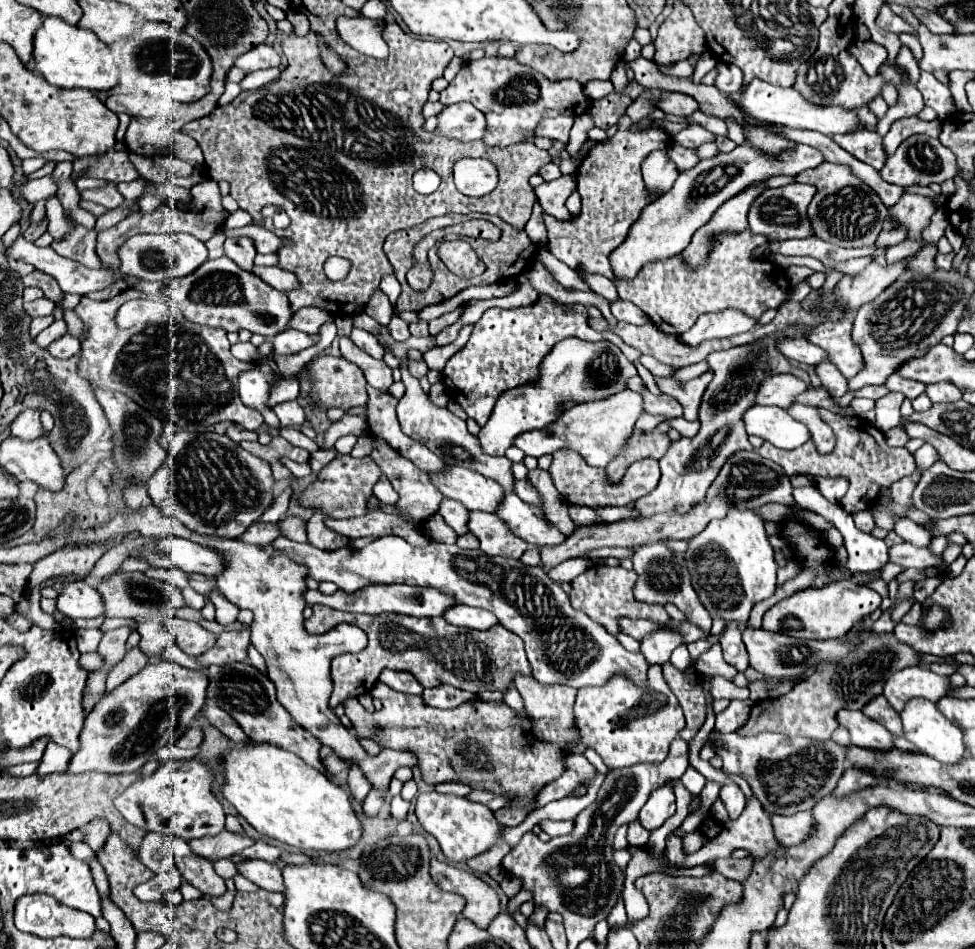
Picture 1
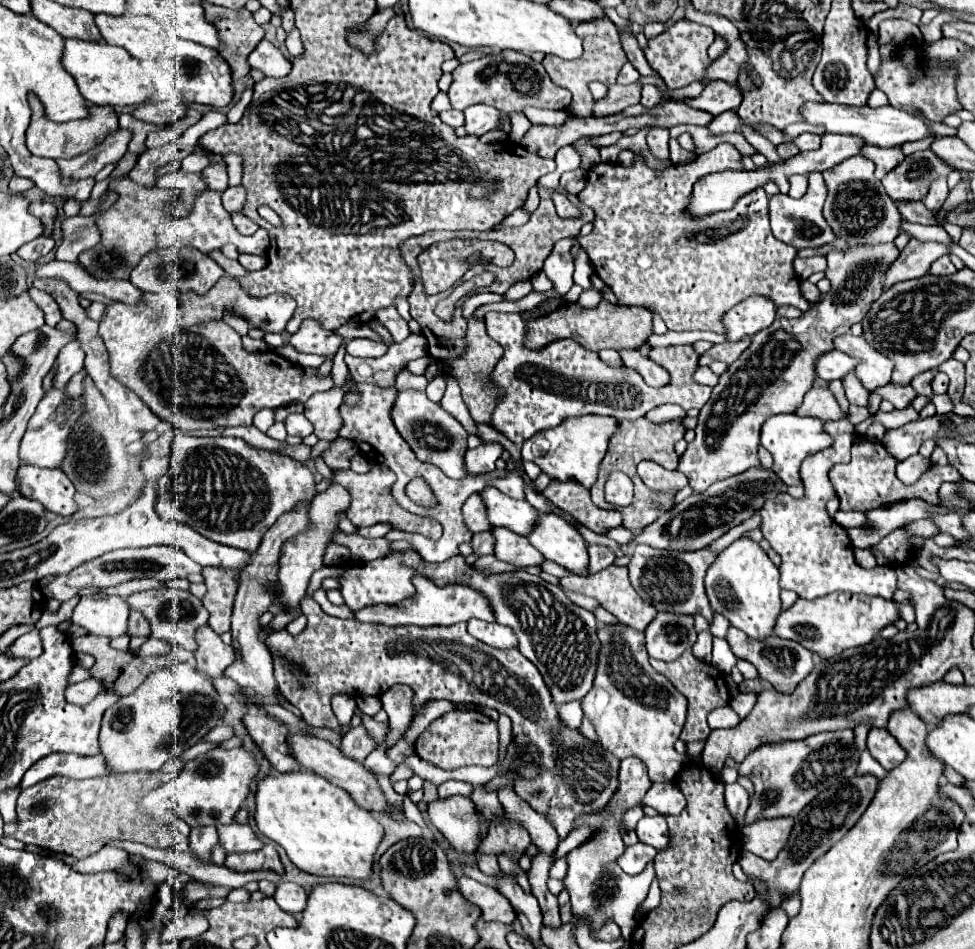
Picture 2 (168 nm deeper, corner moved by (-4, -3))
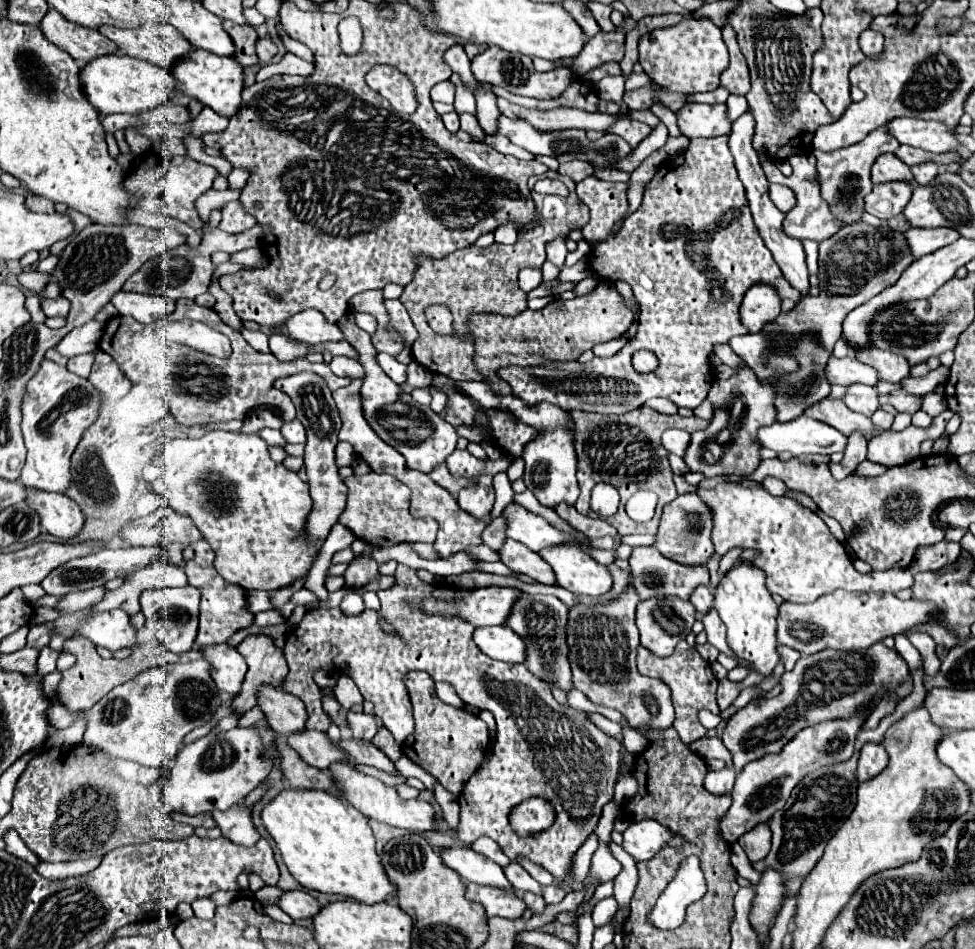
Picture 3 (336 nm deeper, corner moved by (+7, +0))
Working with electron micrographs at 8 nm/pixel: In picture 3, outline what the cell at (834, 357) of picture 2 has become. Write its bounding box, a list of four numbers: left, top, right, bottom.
[827,358,879,386]

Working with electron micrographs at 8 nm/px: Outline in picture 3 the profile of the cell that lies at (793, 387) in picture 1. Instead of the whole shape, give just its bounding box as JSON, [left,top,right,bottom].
[805,398,883,440]

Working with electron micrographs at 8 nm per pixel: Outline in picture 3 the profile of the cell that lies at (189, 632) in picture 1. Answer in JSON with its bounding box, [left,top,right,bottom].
[203,644,249,698]

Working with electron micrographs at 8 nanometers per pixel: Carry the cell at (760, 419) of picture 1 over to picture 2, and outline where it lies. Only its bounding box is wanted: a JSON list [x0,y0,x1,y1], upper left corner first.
[760,413,832,485]

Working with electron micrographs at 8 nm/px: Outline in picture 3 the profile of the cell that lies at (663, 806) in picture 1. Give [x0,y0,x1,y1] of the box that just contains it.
[621,820,681,862]

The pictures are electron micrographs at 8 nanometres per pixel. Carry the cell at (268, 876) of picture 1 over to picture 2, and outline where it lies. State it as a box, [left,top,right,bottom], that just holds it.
[274,881,306,913]

